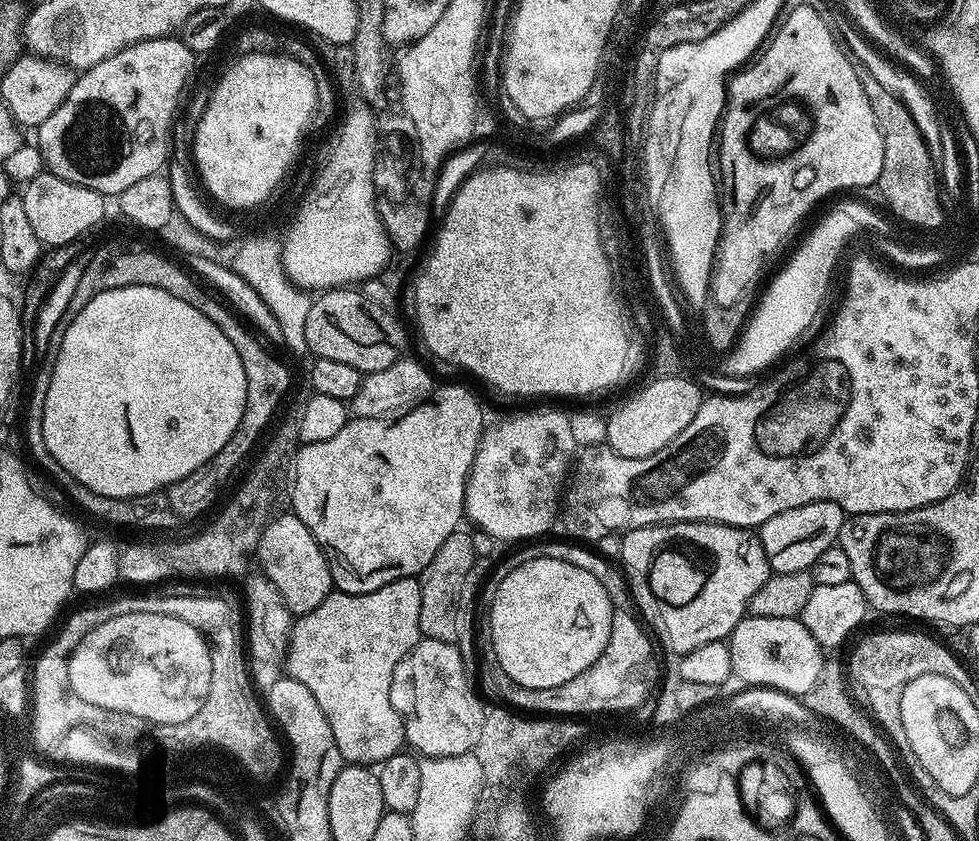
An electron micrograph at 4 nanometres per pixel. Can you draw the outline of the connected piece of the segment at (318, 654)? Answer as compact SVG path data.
M403 576L400 580L390 582L378 590L367 592L366 594L350 594L349 592L333 590L328 593L328 597L321 604L314 606L314 610L310 610L304 616L295 617L292 625L292 633L288 639L288 648L286 655L283 657L282 664L288 667L288 672L286 672L287 679L302 682L302 686L306 686L306 690L310 690L310 694L314 694L314 702L318 702L318 706L322 706L322 714L326 714L326 722L330 722L330 730L334 734L334 742L338 742L341 761L348 764L379 766L405 747L404 718L398 704L396 708L395 702L392 701L392 688L394 689L398 662L406 659L416 649L417 644L422 639L420 635L421 606L422 594L420 593L419 579Z

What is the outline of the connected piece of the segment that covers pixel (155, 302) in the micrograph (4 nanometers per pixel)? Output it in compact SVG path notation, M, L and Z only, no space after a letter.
M136 286L135 288L119 288L106 290L103 296L94 298L70 322L66 334L60 343L56 355L56 365L50 378L50 390L46 390L44 417L42 418L42 434L45 436L46 450L86 490L94 490L94 494L105 495L106 498L128 499L138 495L167 489L168 485L186 478L194 470L201 468L206 462L230 442L230 438L238 430L242 410L246 407L246 370L242 366L242 358L238 358L238 350L202 310L194 310L190 302L182 302L182 298L174 298L174 294L166 294L166 290L158 290L154 286Z

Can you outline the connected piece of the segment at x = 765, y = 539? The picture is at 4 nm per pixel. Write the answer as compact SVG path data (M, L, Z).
M829 500L794 506L794 510L782 510L782 514L774 514L774 518L770 518L758 529L773 573L809 571L813 562L839 541L845 519L845 512Z

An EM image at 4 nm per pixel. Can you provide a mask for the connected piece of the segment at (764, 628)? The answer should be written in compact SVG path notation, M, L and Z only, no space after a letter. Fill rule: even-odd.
M745 615L738 626L734 626L727 645L732 670L744 679L745 685L776 689L795 698L803 698L814 682L818 682L818 674L825 661L820 643L798 618L791 620Z

